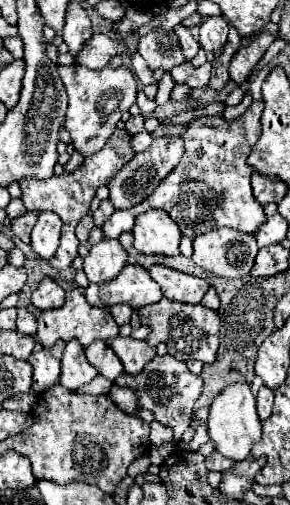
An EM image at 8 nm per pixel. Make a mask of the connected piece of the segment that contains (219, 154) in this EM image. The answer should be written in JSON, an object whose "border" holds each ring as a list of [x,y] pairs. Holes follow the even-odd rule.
{"border":[[[253,101],[251,107],[237,119],[227,121],[223,115],[197,117],[189,123],[189,129],[183,133],[185,153],[181,163],[161,181],[161,185],[133,209],[115,211],[111,219],[103,225],[105,237],[119,237],[125,231],[133,229],[133,221],[137,215],[149,209],[165,209],[173,221],[179,225],[181,233],[187,237],[197,237],[213,227],[233,227],[245,233],[255,233],[259,225],[265,221],[263,205],[253,197],[251,191],[251,173],[253,167],[247,165],[247,157],[257,143],[261,133],[259,117],[263,111],[263,101]],[[199,149],[203,149],[203,157],[199,157]]]}

